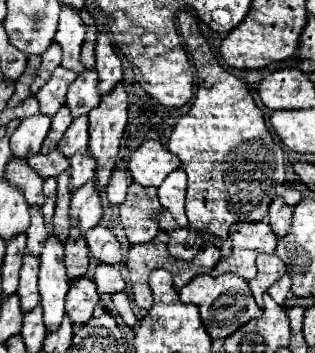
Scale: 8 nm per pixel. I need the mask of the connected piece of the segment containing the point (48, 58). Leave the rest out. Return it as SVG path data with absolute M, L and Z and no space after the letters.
M52 42L52 46L48 46L48 50L42 54L42 64L36 72L36 78L34 78L34 84L32 84L32 94L36 94L36 90L40 90L50 80L54 68L60 66L60 60L62 60L60 44Z

